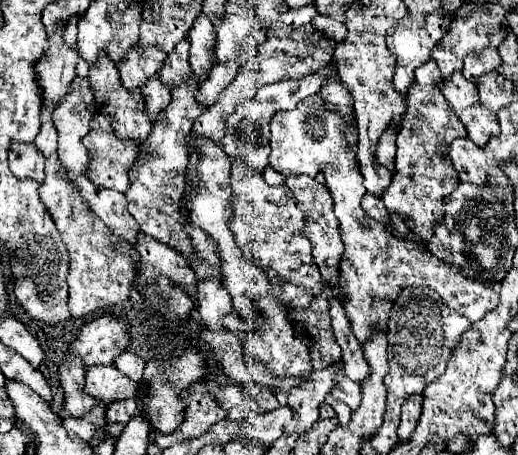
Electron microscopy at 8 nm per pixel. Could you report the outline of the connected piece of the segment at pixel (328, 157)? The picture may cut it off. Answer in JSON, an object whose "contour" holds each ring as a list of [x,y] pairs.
{"contour":[[[318,92],[301,101],[293,111],[279,111],[273,115],[269,165],[285,177],[301,173],[315,177],[317,173],[323,173],[335,201],[335,217],[339,219],[341,239],[345,243],[339,287],[345,293],[345,311],[351,317],[353,333],[359,343],[363,345],[373,335],[375,327],[387,331],[393,301],[409,285],[427,285],[435,289],[453,311],[465,315],[471,323],[483,319],[483,315],[499,303],[499,293],[493,287],[473,281],[463,275],[459,267],[449,267],[447,261],[431,255],[425,243],[401,241],[381,223],[363,215],[361,197],[365,195],[365,187],[355,159],[357,127],[345,127],[345,121],[339,119],[339,115],[327,111]]]}

